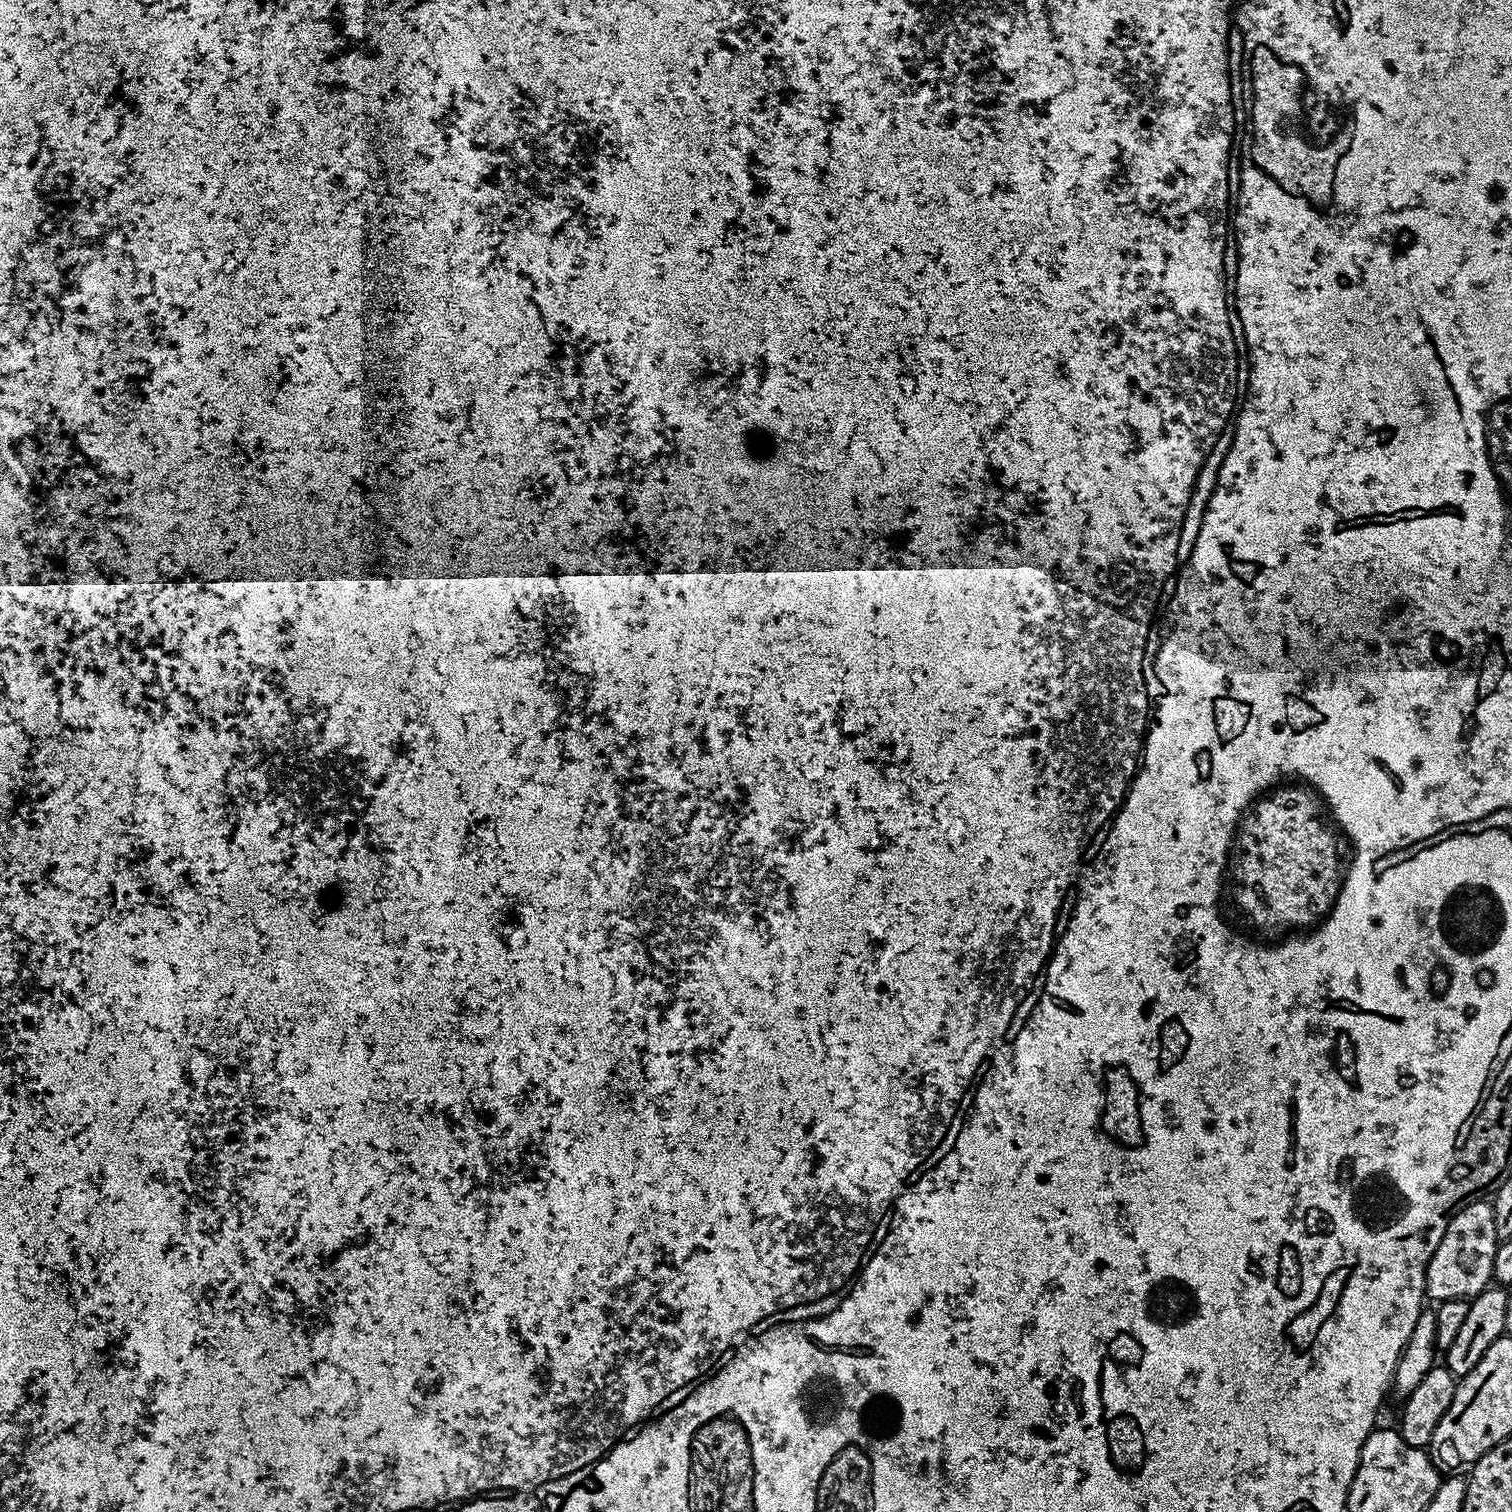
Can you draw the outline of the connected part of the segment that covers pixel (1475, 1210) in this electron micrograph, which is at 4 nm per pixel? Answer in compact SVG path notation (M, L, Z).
M1476 1198L1465 1203L1463 1207L1452 1213L1446 1234L1442 1234L1442 1242L1438 1242L1438 1250L1428 1263L1424 1275L1424 1294L1429 1301L1445 1300L1471 1301L1493 1283L1494 1254L1498 1237L1494 1226L1494 1210L1491 1203L1484 1198Z

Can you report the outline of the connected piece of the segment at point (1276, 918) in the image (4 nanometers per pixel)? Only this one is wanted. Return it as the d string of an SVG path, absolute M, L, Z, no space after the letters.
M1276 786L1267 794L1261 795L1249 807L1248 811L1240 818L1240 823L1236 829L1240 835L1240 852L1236 852L1236 900L1240 900L1240 904L1244 904L1244 912L1248 912L1248 916L1254 918L1254 926L1258 926L1258 930L1270 930L1277 928L1278 930L1294 930L1295 928L1311 929L1324 919L1324 908L1328 908L1328 900L1336 900L1336 892L1340 889L1340 877L1342 875L1342 864L1340 868L1340 856L1336 853L1336 836L1337 833L1324 825L1324 820L1320 817L1320 808L1322 812L1322 804L1315 792L1307 786L1299 786L1300 788L1284 788L1285 786Z

